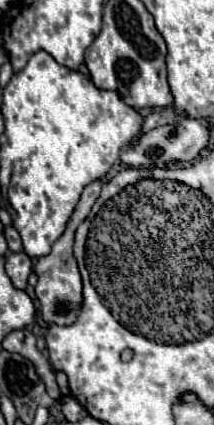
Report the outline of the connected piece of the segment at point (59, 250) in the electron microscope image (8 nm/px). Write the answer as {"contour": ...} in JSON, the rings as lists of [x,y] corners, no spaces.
{"contour":[[[101,180],[91,182],[89,186],[85,186],[85,190],[83,190],[83,194],[81,194],[71,218],[69,218],[69,224],[67,224],[63,236],[53,244],[53,248],[51,248],[51,252],[47,256],[37,258],[37,262],[35,262],[35,272],[39,276],[39,282],[35,286],[35,294],[37,294],[39,302],[41,302],[41,312],[43,312],[45,322],[73,324],[75,318],[77,318],[77,310],[81,308],[81,276],[79,276],[79,270],[77,270],[77,262],[73,258],[73,234],[75,234],[77,226],[91,212],[91,206],[99,198],[101,186],[103,186]]]}

